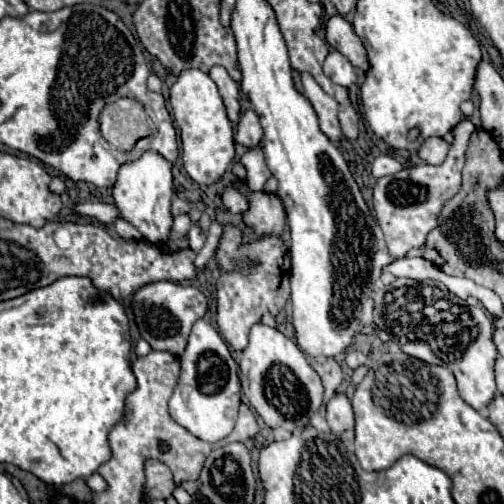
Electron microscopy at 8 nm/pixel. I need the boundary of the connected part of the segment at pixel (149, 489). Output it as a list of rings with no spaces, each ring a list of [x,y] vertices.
[[[158,460],[146,462],[146,494],[148,498],[170,498],[176,488],[176,482],[172,478],[172,472],[166,464]]]

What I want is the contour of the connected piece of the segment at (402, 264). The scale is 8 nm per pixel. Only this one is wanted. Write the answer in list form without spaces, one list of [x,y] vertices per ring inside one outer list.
[[[402,258],[402,260],[386,266],[384,270],[392,272],[396,278],[410,278],[420,284],[428,278],[436,278],[434,270],[438,270],[438,268],[424,258]]]

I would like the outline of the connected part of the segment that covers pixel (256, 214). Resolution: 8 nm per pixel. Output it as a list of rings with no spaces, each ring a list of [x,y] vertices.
[[[236,184],[236,188],[246,192],[250,202],[250,208],[244,214],[244,222],[248,226],[254,226],[258,234],[280,236],[286,224],[286,214],[280,198],[276,194],[266,194],[266,192],[248,192],[244,184]]]

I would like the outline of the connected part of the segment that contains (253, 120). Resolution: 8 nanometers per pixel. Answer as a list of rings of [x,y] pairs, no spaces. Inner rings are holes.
[[[246,110],[246,114],[242,114],[238,126],[236,126],[236,142],[246,146],[246,148],[256,148],[262,140],[262,126],[258,122],[258,116],[254,110]]]

